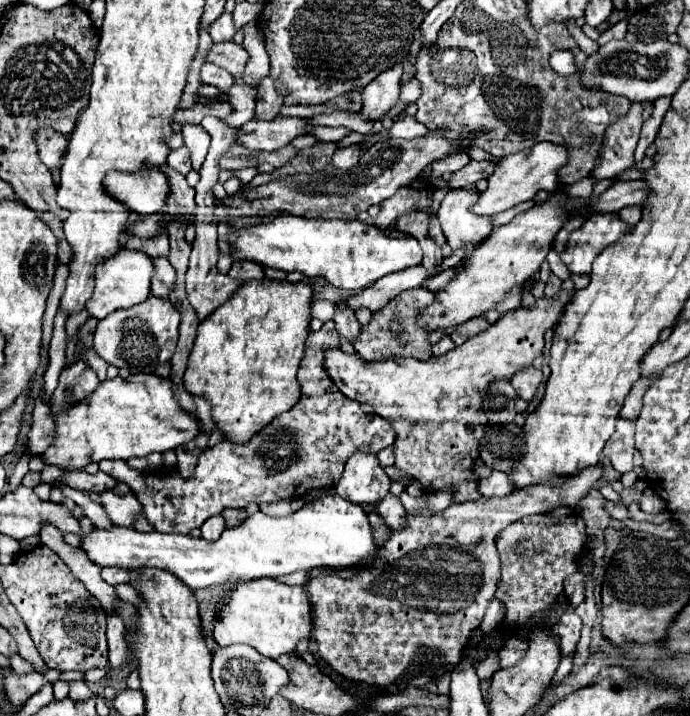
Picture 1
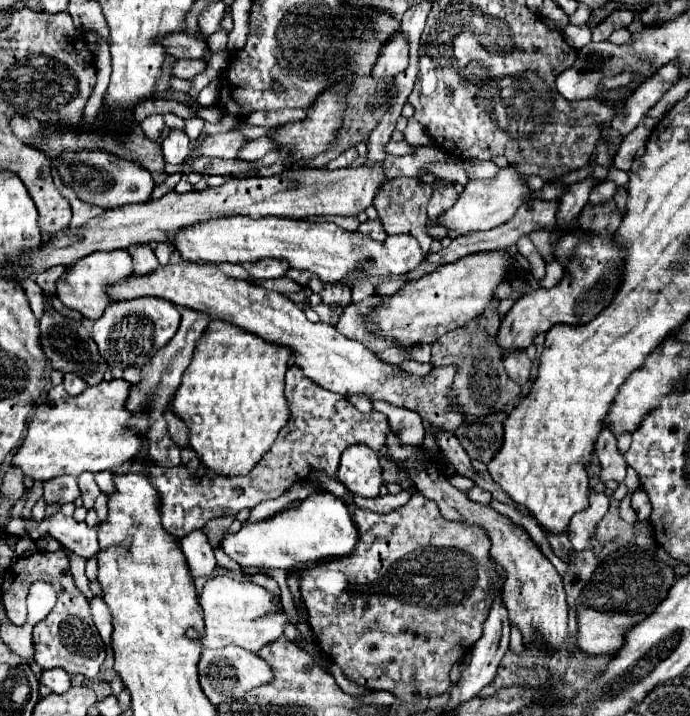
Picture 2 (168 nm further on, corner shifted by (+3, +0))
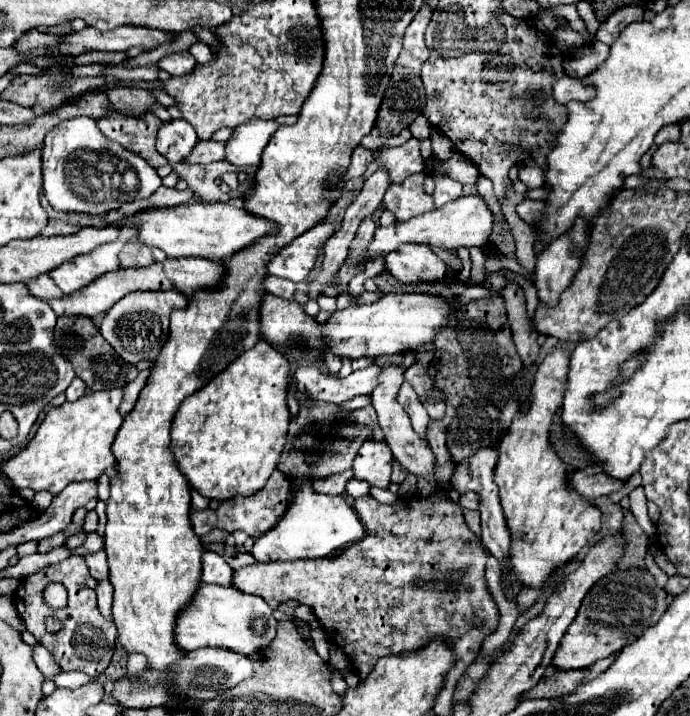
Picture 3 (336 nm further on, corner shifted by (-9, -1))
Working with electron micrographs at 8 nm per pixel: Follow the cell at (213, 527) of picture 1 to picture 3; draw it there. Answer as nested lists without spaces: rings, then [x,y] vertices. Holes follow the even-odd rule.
[[[206,550],[202,556],[202,582],[204,584],[220,584],[220,586],[228,586],[232,582],[232,574],[234,570],[226,564],[224,556]]]

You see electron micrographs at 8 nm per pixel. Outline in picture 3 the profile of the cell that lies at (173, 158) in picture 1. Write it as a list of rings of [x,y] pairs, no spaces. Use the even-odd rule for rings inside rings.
[[[182,118],[164,122],[158,132],[158,140],[156,140],[158,152],[162,152],[162,156],[170,164],[184,162],[184,158],[192,152],[196,144],[198,144],[196,130],[192,128],[192,124],[188,124]]]

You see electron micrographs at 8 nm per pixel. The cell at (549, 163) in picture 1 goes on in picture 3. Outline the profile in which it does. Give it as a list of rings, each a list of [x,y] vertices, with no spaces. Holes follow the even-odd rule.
[[[478,194],[462,196],[460,200],[454,200],[452,204],[446,204],[444,208],[414,216],[406,222],[396,222],[388,228],[378,226],[364,260],[372,260],[376,254],[388,254],[404,242],[418,242],[418,244],[438,246],[438,248],[446,248],[446,250],[456,250],[458,246],[466,246],[466,248],[478,246],[478,248],[482,248],[490,240],[492,230],[494,230],[494,214],[490,212],[486,200]]]

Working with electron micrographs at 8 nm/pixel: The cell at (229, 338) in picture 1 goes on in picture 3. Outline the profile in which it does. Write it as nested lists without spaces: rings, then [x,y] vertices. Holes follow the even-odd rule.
[[[260,340],[254,348],[242,352],[234,362],[230,362],[224,372],[216,374],[204,388],[182,402],[172,422],[172,452],[180,472],[202,496],[224,500],[236,494],[248,496],[264,488],[270,472],[276,468],[288,436],[290,410],[286,396],[290,374],[290,358],[276,350],[270,342]]]

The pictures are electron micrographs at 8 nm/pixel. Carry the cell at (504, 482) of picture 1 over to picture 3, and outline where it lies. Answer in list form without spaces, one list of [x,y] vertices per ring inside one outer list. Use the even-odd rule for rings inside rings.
[[[466,492],[460,496],[460,506],[468,508],[468,510],[478,510],[480,508],[480,496],[476,496],[476,492]]]

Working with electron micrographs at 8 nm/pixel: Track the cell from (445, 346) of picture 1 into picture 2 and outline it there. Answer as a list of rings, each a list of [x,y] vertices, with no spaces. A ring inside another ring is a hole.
[[[402,361],[398,367],[412,375],[426,375],[432,369],[428,363],[416,363],[416,361]]]

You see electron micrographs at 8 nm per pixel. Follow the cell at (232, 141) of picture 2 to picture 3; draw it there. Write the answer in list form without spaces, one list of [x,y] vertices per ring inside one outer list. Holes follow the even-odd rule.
[[[204,140],[200,144],[196,144],[196,152],[192,152],[192,156],[188,156],[188,164],[210,164],[216,160],[224,160],[226,152],[226,142],[214,142],[214,140]]]

